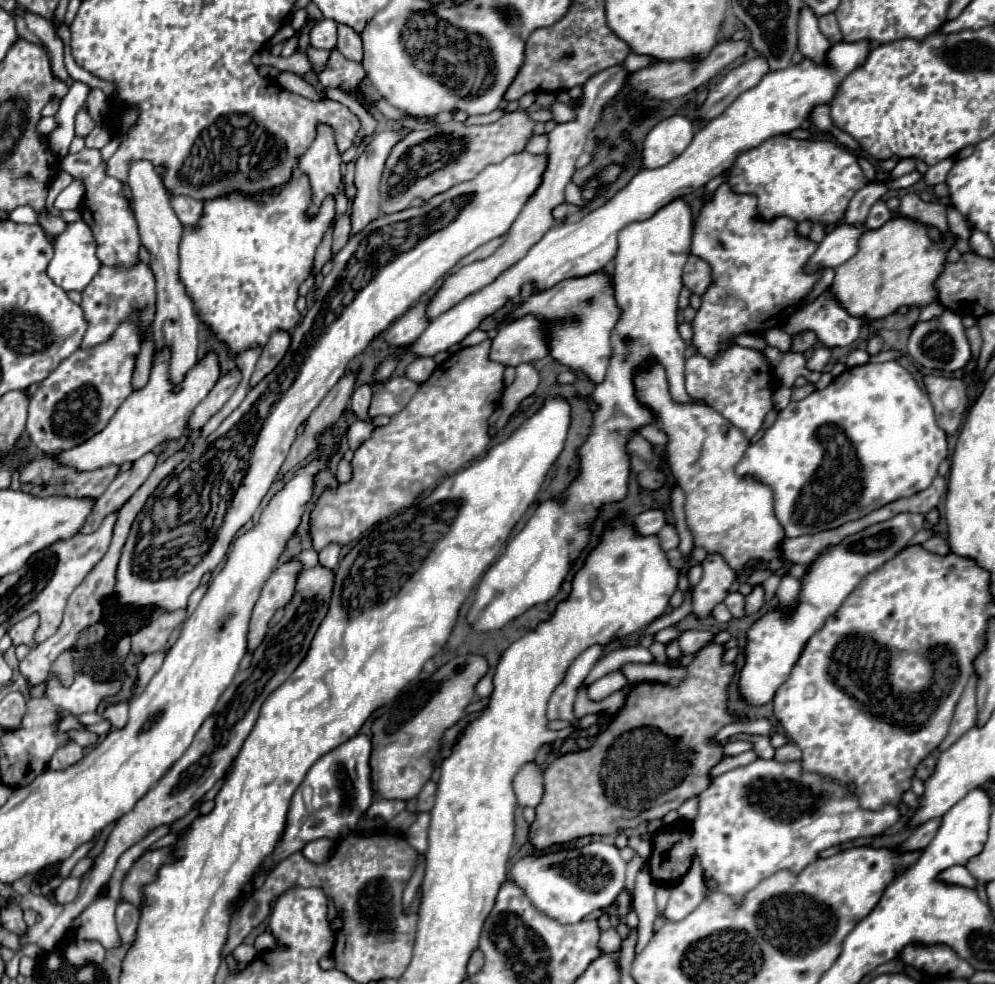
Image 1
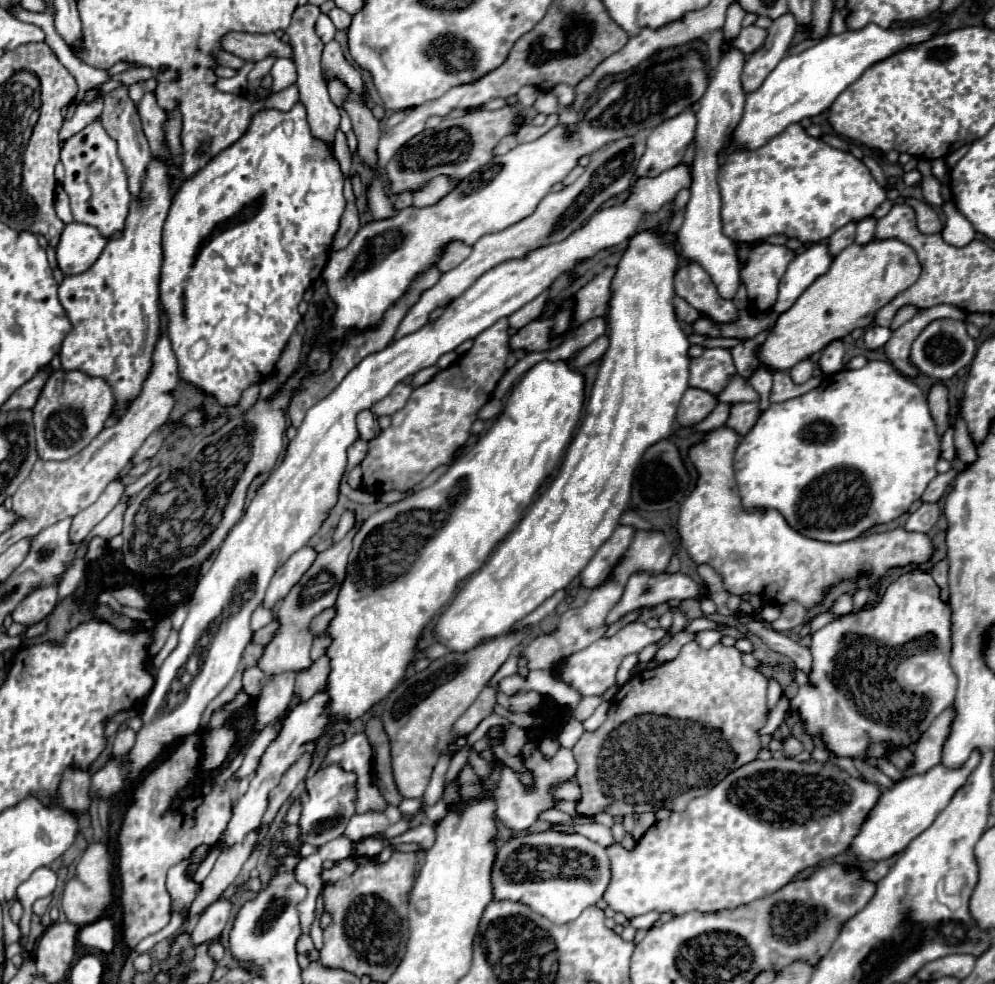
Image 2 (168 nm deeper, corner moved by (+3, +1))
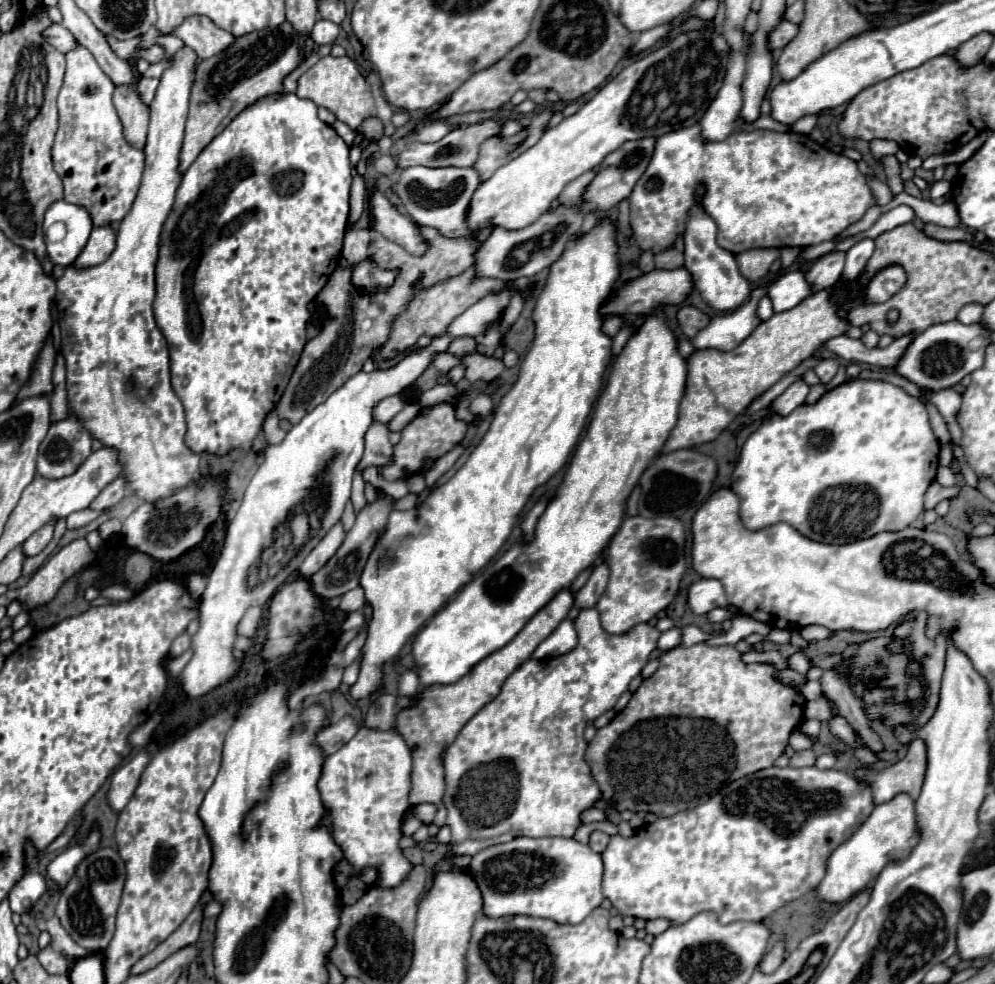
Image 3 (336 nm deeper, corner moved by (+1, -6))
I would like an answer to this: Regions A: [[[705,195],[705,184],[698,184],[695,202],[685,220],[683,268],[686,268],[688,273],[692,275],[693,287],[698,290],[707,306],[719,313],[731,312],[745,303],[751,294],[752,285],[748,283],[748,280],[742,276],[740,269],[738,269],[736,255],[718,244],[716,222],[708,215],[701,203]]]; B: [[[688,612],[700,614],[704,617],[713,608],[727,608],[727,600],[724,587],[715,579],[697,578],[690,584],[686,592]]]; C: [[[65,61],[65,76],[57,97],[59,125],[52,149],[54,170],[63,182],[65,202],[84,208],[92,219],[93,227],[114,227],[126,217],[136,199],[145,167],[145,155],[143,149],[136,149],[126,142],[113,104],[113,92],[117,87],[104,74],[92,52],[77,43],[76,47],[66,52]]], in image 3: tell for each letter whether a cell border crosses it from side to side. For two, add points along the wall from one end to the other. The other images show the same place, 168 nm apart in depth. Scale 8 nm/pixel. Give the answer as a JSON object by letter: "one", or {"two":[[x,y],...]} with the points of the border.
{"A":"one","B":"one","C":"one"}

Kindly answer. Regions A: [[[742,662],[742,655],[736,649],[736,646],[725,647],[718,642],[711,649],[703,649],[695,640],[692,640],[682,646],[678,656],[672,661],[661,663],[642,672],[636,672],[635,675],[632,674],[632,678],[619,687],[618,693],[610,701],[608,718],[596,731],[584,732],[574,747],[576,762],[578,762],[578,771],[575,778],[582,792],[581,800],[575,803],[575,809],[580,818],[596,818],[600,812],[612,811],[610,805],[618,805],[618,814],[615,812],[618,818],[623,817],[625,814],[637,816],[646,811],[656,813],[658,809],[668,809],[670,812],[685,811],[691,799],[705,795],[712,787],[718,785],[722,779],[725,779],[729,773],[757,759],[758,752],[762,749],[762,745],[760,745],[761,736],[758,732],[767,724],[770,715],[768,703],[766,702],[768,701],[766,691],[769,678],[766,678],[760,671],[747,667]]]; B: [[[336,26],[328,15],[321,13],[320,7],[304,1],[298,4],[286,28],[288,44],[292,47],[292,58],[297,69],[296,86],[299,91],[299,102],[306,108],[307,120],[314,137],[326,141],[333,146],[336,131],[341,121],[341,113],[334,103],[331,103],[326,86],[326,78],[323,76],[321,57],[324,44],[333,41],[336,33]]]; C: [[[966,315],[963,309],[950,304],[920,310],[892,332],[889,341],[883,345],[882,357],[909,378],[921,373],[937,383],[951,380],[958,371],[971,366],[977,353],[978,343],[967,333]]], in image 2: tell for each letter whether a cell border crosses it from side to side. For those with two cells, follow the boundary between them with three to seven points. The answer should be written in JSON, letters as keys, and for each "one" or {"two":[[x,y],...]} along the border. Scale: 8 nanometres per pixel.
{"A":"one","B":{"two":[[320,12],[315,20],[314,30],[324,43]]},"C":{"two":[[965,320],[936,318],[915,337],[908,357],[919,372]]}}

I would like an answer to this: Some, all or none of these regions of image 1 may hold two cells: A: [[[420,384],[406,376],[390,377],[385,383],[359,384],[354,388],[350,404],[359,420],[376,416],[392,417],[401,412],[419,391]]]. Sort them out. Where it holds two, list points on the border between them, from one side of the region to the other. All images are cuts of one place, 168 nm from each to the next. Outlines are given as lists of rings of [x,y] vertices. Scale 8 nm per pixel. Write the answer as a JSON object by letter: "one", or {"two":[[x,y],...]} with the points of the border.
{"A":{"two":[[370,386],[371,399],[367,409],[367,415],[370,418]]}}

